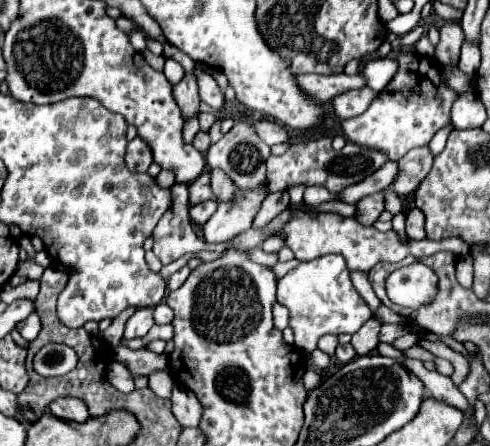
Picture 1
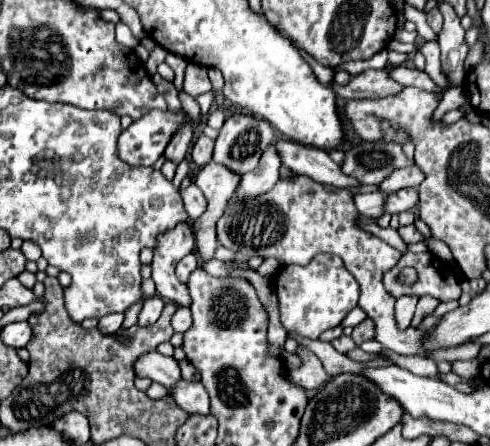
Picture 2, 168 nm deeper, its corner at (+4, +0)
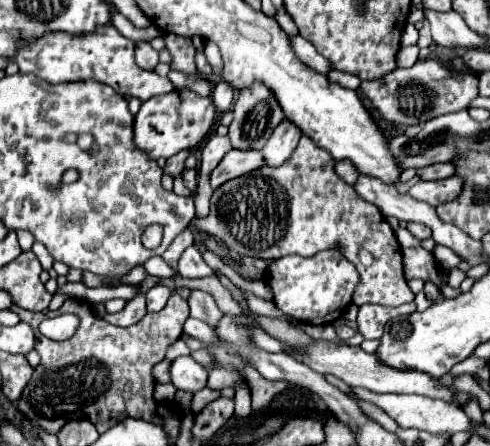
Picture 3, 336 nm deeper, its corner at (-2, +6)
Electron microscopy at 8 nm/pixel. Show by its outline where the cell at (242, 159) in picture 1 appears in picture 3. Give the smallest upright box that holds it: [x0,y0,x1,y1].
[228,84,284,150]

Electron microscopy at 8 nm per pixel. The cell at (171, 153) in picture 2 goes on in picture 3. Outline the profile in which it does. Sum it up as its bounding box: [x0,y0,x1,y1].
[164,150,190,176]

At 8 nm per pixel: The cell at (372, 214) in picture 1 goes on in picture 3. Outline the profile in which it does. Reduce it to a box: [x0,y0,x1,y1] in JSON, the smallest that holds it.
[408,176,462,206]

